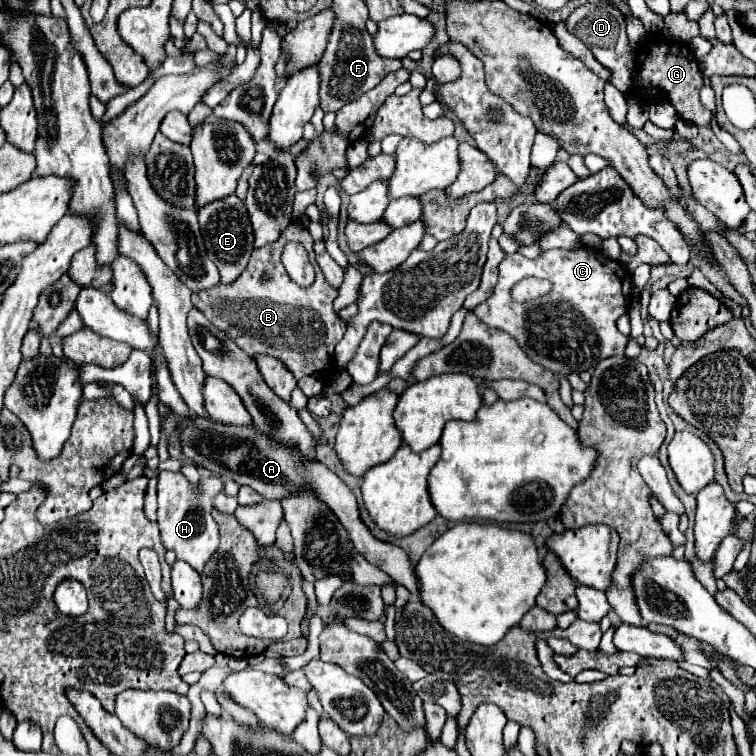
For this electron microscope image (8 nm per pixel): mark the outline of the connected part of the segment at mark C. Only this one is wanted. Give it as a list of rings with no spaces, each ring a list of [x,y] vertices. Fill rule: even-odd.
[[[579,247],[573,251],[543,251],[537,259],[513,253],[507,255],[499,267],[499,281],[493,295],[475,307],[473,313],[485,325],[509,333],[535,363],[553,373],[569,375],[571,371],[591,371],[599,361],[611,355],[623,355],[629,337],[617,329],[615,321],[629,309],[631,275],[621,263],[609,259],[597,249]],[[527,275],[549,279],[553,285],[551,293],[545,295],[545,299],[531,303],[511,301],[511,285]]]

